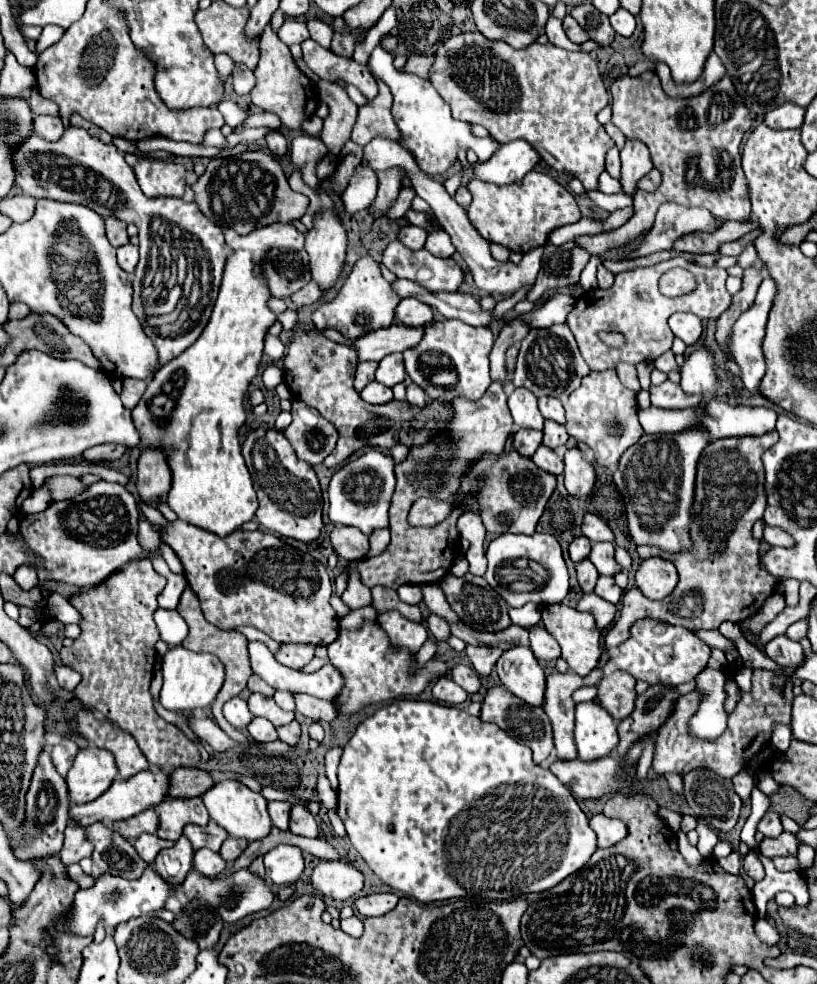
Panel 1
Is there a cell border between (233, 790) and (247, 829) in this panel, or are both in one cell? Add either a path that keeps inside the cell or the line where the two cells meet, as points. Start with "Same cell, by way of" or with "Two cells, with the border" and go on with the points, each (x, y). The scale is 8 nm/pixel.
Same cell, by way of (239, 810)

